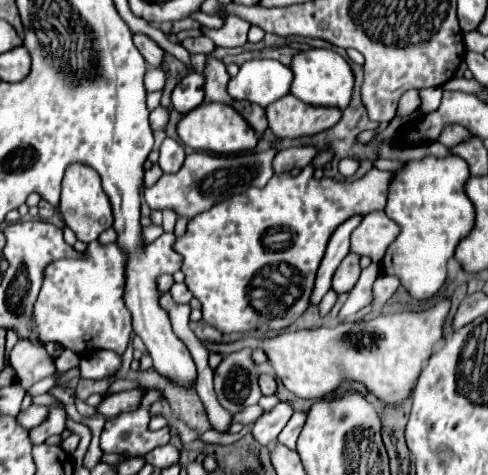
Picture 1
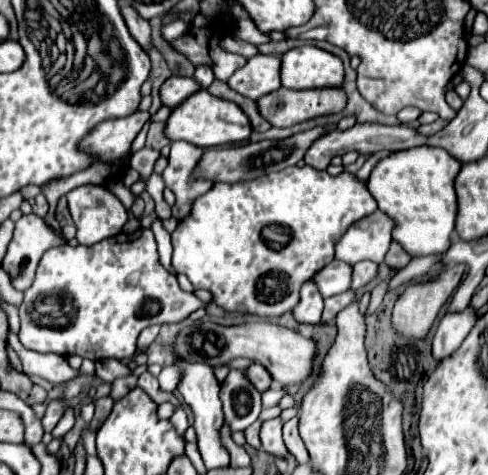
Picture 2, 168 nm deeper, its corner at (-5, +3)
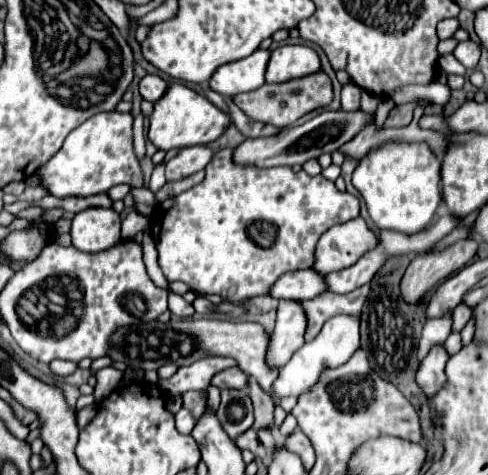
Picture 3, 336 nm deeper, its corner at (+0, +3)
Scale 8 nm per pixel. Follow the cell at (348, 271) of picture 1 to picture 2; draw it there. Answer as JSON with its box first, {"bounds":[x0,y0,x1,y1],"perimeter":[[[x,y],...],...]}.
{"bounds":[313,259,353,297],"perimeter":[[[335,259],[327,267],[323,267],[313,277],[313,281],[321,289],[323,297],[331,297],[331,295],[339,295],[351,289],[351,275],[353,275],[353,267]]]}

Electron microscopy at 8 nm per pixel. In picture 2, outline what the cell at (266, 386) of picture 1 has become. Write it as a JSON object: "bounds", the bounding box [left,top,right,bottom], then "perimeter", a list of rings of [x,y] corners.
{"bounds":[247,363,271,393],"perimeter":[[[255,363],[255,365],[251,365],[247,371],[247,377],[249,377],[249,381],[263,393],[263,391],[267,391],[269,387],[271,387],[271,375],[269,375],[269,371],[261,365],[261,363]]]}

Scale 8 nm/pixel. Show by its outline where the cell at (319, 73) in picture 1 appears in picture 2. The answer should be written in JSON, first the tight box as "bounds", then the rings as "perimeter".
{"bounds":[281,47,343,89],"perimeter":[[[295,47],[281,61],[281,85],[287,89],[343,87],[343,61],[319,47]]]}

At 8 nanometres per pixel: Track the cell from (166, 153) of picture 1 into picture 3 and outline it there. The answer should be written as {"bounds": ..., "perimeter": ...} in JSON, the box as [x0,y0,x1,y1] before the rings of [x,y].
{"bounds":[166,147,214,181],"perimeter":[[[184,147],[176,157],[166,163],[166,179],[178,181],[184,179],[208,165],[214,153],[208,147]]]}

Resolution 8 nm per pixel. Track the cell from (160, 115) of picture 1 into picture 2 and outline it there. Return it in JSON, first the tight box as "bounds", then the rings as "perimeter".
{"bounds":[83,111,151,161],"perimeter":[[[137,111],[125,119],[105,121],[97,125],[93,133],[83,141],[83,149],[89,153],[97,153],[101,161],[121,159],[129,153],[131,141],[143,129],[143,125],[151,119],[149,111]]]}

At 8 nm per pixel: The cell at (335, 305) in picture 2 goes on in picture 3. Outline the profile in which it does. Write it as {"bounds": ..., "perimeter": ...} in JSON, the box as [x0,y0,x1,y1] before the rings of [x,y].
{"bounds":[300,285,368,341],"perimeter":[[[368,285],[358,287],[352,293],[346,295],[334,295],[334,293],[322,293],[314,299],[308,301],[300,301],[308,327],[306,327],[306,335],[304,339],[310,341],[312,337],[316,337],[322,329],[322,325],[335,315],[360,315],[360,309],[364,305],[368,297]]]}

